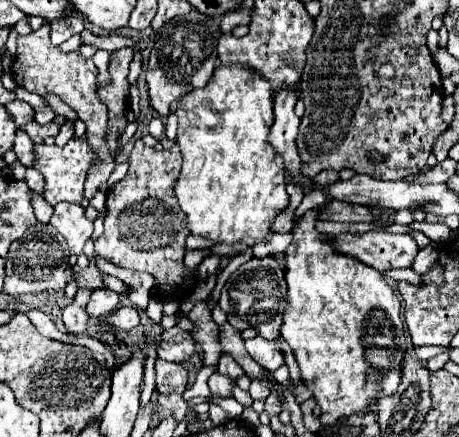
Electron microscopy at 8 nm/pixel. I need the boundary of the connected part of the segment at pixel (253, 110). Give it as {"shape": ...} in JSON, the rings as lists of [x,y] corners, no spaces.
{"shape":[[[217,66],[205,88],[187,92],[177,108],[179,134],[177,144],[183,152],[183,168],[175,186],[179,206],[187,214],[193,236],[205,236],[213,242],[239,242],[243,238],[263,238],[273,224],[273,218],[289,200],[285,192],[283,158],[269,144],[269,130],[273,124],[273,90],[247,66]]]}

